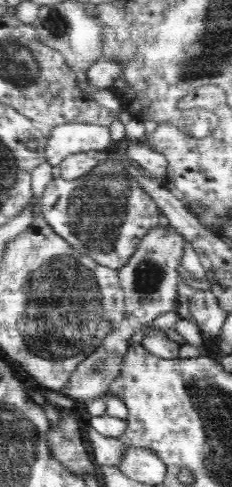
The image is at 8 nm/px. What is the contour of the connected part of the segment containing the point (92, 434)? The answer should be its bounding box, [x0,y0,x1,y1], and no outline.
[84,426,127,468]

